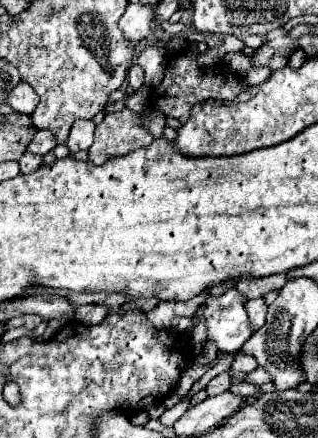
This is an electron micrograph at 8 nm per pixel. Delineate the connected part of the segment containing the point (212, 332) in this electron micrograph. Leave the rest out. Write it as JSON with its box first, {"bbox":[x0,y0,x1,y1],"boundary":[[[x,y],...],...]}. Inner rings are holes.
{"bbox":[201,289,255,353],"boundary":[[[229,289],[221,297],[207,297],[207,301],[201,305],[207,319],[209,341],[215,341],[223,353],[239,351],[255,333],[243,303],[245,297],[235,289]]]}

